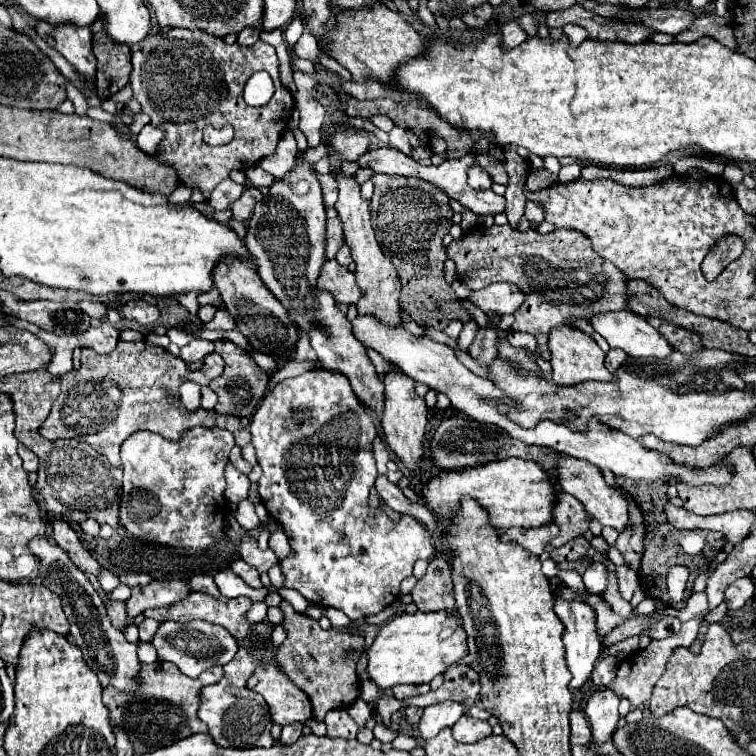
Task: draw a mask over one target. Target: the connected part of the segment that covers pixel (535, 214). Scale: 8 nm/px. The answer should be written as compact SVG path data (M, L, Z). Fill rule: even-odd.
M526 201L526 211L524 211L524 217L526 217L530 223L540 225L540 223L544 221L544 207L542 207L542 205L536 205L534 201Z

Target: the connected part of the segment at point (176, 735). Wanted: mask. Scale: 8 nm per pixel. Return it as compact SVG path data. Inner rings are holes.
M156 661L152 665L140 663L136 691L120 693L108 687L104 689L104 705L110 709L112 725L120 727L128 735L134 747L134 755L140 755L164 745L172 745L174 741L180 741L194 733L206 733L208 731L206 725L196 715L198 691L204 685L218 683L220 677L222 677L220 665L214 665L212 669L206 669L200 677L190 679L168 661Z

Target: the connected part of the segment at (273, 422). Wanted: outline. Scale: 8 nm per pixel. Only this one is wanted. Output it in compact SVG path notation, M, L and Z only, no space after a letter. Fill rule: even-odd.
M312 369L300 377L284 379L260 403L252 421L252 445L256 447L262 477L258 479L258 493L270 517L284 525L288 531L292 557L280 561L286 575L284 587L300 591L310 603L336 607L350 619L380 613L392 605L400 595L400 583L412 575L416 559L432 559L434 545L430 533L412 517L402 517L398 523L390 521L382 511L370 511L368 489L374 485L378 471L372 453L376 425L370 423L370 413L356 399L348 379L340 373L326 369ZM308 407L312 415L298 425L292 419L292 409Z

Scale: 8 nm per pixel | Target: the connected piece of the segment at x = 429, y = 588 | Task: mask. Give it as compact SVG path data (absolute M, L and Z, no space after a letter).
M434 557L410 595L420 611L446 611L448 615L456 615L452 565L446 559Z

